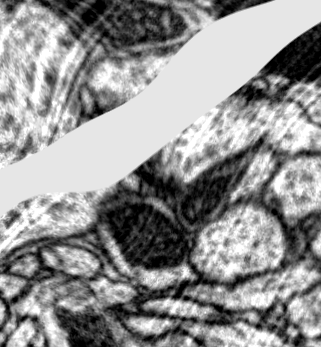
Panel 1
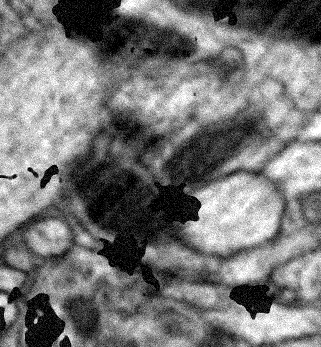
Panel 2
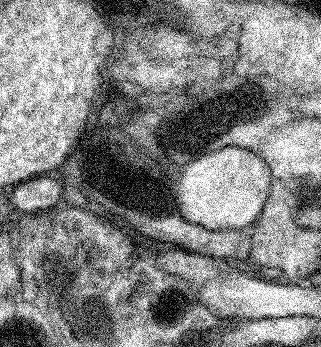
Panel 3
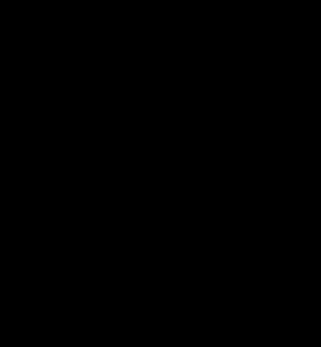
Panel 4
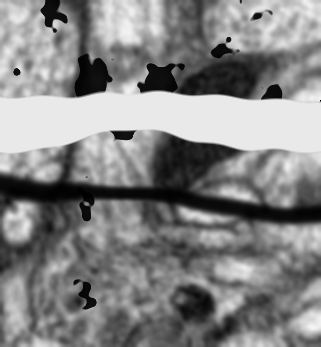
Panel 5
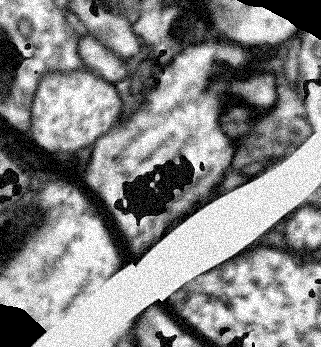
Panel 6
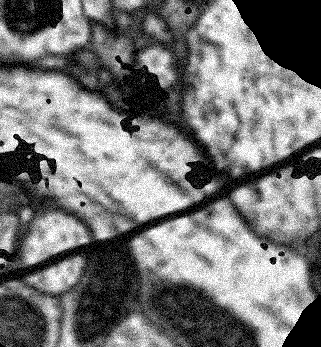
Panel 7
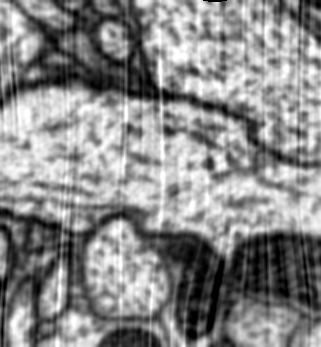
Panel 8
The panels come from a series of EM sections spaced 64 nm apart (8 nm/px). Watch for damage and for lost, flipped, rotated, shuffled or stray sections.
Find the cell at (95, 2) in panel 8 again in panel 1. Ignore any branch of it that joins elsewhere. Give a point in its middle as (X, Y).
(26, 266)

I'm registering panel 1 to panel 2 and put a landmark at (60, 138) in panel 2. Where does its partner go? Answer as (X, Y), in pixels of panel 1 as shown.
(56, 125)

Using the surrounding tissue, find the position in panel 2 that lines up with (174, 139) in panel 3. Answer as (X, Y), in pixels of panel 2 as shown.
(183, 167)

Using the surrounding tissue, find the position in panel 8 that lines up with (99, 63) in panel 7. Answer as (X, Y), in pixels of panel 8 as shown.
(62, 59)

